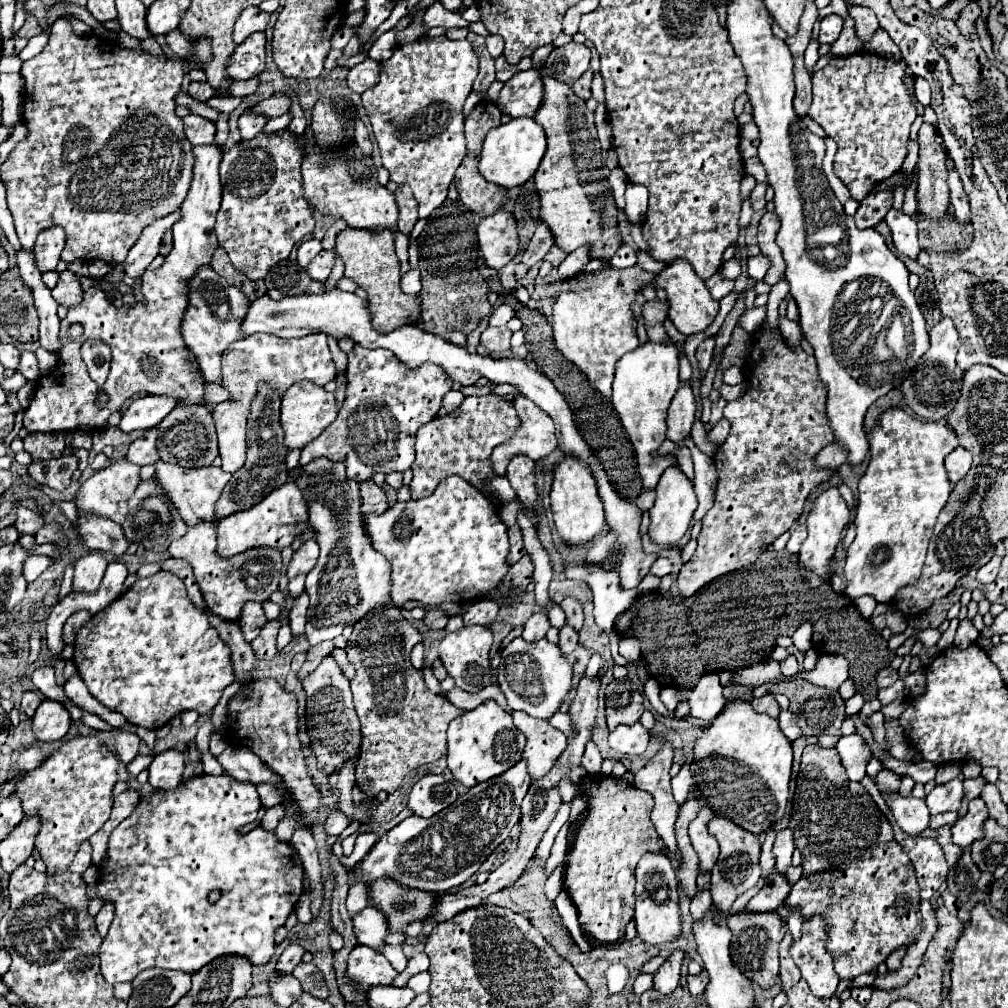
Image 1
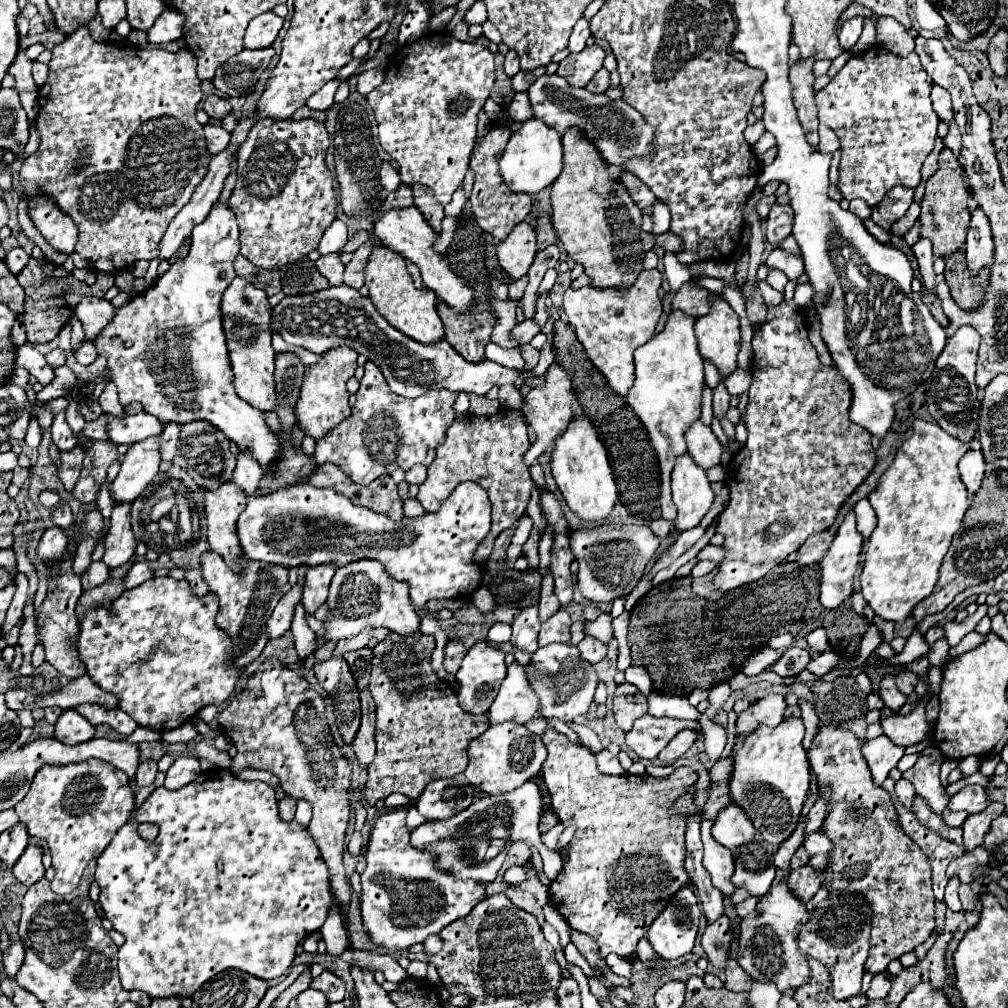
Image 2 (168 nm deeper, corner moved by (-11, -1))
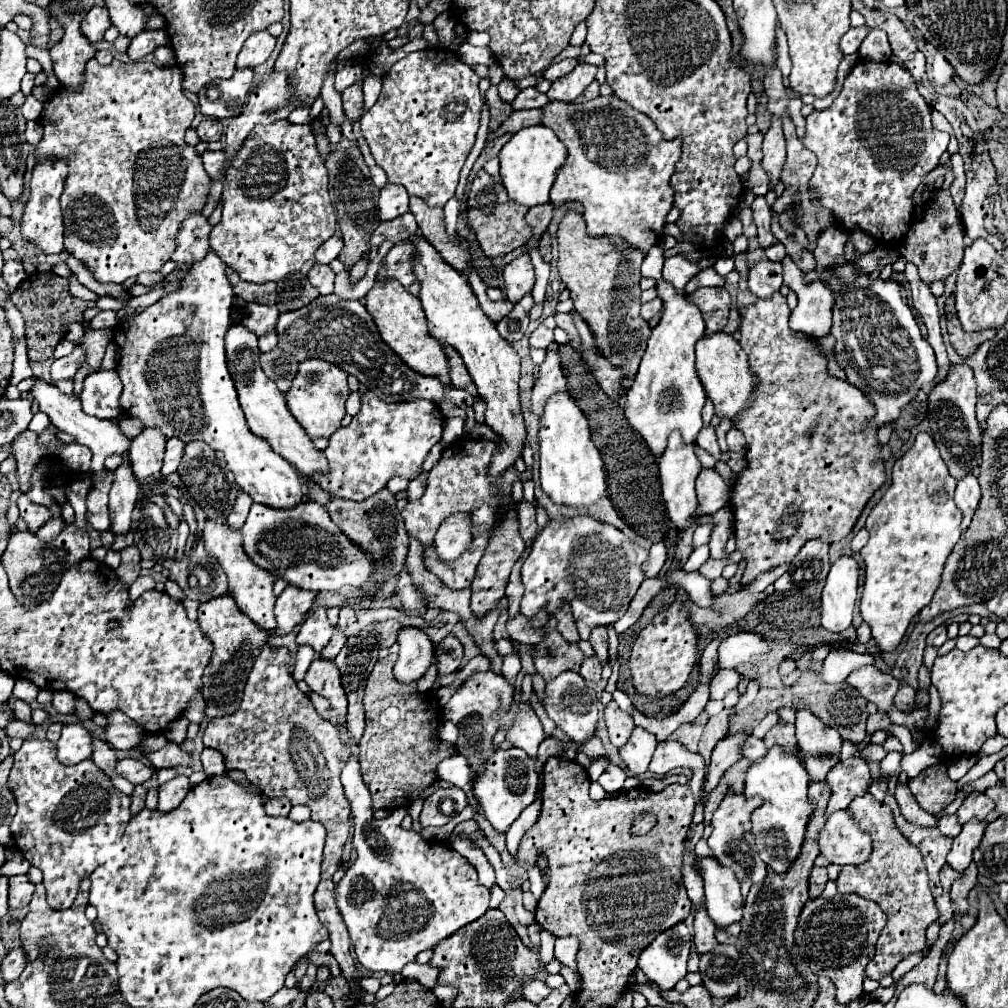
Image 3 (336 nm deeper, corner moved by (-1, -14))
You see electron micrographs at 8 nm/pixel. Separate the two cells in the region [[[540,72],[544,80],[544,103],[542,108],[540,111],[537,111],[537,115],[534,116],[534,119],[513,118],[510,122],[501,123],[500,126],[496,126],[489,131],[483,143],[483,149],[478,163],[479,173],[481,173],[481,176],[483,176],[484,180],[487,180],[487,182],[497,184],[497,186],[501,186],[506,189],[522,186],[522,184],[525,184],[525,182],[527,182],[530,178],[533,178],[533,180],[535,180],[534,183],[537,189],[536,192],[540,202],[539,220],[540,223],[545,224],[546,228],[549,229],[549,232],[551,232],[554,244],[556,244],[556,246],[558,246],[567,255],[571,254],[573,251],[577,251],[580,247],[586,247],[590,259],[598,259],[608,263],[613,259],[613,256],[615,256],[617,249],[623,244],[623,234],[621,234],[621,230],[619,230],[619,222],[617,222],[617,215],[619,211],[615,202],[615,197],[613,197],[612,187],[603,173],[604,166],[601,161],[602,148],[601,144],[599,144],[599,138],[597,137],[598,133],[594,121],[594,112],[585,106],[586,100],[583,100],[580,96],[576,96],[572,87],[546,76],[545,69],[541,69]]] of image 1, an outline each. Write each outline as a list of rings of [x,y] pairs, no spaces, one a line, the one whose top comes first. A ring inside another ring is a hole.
[[[541,69],[540,72],[544,80],[544,103],[534,116],[534,120],[543,127],[547,142],[545,157],[542,158],[540,167],[533,176],[540,202],[540,223],[545,224],[551,232],[554,244],[565,254],[569,255],[580,247],[586,247],[590,259],[608,263],[623,244],[623,234],[617,222],[619,211],[615,197],[613,197],[612,187],[603,173],[602,148],[597,137],[594,112],[585,106],[586,100],[576,96],[572,87],[546,76],[545,69]]]
[[[513,118],[510,122],[492,128],[486,135],[478,163],[479,173],[487,182],[506,189],[522,186],[539,169],[546,148],[546,135],[540,124],[534,119]]]

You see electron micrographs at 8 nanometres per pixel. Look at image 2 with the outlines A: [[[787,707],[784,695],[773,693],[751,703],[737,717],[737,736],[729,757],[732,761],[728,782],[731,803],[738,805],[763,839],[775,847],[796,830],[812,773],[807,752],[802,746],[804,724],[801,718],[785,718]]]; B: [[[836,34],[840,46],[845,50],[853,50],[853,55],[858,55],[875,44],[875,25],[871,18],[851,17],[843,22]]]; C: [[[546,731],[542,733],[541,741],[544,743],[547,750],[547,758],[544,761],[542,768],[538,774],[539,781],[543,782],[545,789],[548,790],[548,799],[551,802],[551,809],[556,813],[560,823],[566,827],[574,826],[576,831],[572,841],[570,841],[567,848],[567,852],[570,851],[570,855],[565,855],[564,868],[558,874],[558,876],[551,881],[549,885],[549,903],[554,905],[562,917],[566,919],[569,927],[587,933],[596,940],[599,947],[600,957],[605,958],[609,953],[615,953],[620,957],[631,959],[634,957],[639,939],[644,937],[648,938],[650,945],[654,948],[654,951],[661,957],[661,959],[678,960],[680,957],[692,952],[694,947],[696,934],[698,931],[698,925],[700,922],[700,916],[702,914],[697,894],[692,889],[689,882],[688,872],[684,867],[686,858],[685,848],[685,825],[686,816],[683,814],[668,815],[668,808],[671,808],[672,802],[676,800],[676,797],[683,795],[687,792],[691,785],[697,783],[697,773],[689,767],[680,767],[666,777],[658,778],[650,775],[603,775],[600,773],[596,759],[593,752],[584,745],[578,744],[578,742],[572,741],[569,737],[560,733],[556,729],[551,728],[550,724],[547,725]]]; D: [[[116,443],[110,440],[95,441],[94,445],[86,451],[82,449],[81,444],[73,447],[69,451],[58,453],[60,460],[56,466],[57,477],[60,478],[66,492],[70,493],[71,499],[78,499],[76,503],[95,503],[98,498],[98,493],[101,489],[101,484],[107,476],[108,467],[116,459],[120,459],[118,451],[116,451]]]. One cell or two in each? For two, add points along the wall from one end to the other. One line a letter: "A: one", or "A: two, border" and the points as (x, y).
A: two, border (785, 718), (775, 726), (761, 723), (749, 733), (737, 734)
B: two, border (864, 17), (861, 32), (851, 46), (851, 49)
C: two, border (689, 883), (684, 884), (667, 901), (663, 909), (651, 921), (645, 936)
D: two, border (85, 451), (77, 479), (72, 485), (70, 493)

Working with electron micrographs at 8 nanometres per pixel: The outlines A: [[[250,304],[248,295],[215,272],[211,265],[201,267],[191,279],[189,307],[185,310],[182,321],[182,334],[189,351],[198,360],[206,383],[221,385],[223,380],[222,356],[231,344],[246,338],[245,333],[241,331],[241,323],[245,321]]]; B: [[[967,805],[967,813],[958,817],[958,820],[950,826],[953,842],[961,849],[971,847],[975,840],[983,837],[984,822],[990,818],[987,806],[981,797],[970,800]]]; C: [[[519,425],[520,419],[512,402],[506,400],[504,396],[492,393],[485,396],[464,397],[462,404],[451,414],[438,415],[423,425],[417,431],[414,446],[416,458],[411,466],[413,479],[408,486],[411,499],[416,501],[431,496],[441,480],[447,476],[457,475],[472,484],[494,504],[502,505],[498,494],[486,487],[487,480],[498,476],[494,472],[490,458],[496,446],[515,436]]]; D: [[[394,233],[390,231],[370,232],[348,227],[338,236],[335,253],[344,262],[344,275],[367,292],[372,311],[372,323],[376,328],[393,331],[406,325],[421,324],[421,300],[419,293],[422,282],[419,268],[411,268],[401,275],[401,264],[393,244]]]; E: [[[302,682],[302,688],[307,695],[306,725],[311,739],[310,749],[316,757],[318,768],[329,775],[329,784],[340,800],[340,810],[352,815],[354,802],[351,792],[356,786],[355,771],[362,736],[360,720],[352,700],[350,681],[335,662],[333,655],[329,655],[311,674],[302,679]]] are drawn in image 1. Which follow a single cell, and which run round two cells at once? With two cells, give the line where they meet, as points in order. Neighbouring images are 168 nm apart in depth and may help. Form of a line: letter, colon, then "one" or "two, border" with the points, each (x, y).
A: one
B: one
C: one
D: two, border (402, 276), (399, 280), (399, 286), (406, 293), (417, 295)
E: two, border (357, 753), (354, 752), (329, 775)

